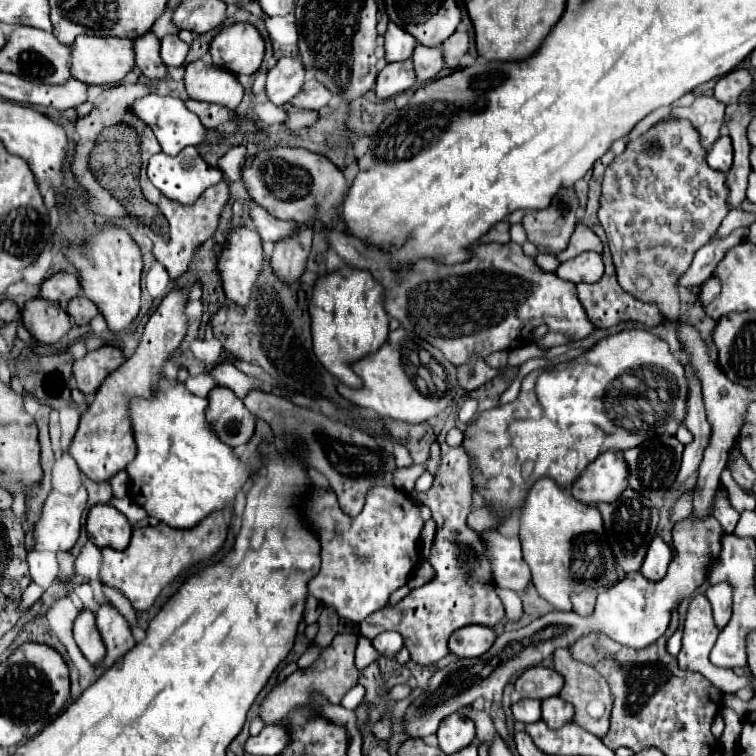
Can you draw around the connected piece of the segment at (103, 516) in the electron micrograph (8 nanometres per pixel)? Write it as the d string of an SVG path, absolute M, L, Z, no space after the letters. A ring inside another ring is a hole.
M96 504L90 508L88 518L86 518L86 532L88 532L88 540L100 548L114 548L114 550L124 550L130 544L130 536L132 536L132 526L128 522L128 518L116 510L110 504Z

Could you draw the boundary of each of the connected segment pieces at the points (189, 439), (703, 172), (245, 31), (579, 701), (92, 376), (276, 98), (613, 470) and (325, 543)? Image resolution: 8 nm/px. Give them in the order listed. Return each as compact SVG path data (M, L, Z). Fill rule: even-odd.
M160 378L150 400L134 400L130 418L138 446L136 458L126 466L132 480L130 496L150 518L174 528L194 528L206 516L236 504L238 492L248 482L252 470L220 442L206 422L208 400L198 398L180 382Z
M668 120L654 124L646 134L628 142L626 150L614 158L608 166L604 184L598 220L606 230L608 246L614 258L618 272L618 284L632 296L642 302L656 302L662 314L678 324L678 286L676 280L690 266L694 252L702 248L716 232L724 216L728 214L728 188L726 174L712 170L706 164L706 150L700 146L698 132L686 120ZM646 278L650 286L640 290L636 282Z
M250 22L224 26L210 42L212 62L236 76L254 74L264 60L264 38Z
M558 648L554 652L554 668L566 678L566 686L562 688L560 696L566 702L574 704L574 710L576 710L574 722L580 726L586 726L586 730L592 732L594 736L604 736L608 732L608 716L612 708L612 694L606 680L594 668L574 660L568 648Z
M100 346L98 350L88 352L82 360L74 362L76 388L86 396L94 394L104 382L104 378L118 370L124 362L126 358L122 350L114 346Z
M290 56L280 58L278 64L268 70L268 80L266 80L268 98L274 104L282 106L302 90L304 80L306 80L306 70L302 62Z
M618 452L600 454L572 484L572 496L586 504L614 502L628 488L628 466Z
M310 486L310 490L300 496L298 512L300 512L302 520L306 522L306 526L312 528L320 540L322 568L308 582L308 594L318 598L324 606L334 608L338 618L360 624L372 612L382 610L382 606L388 604L392 592L402 588L408 582L412 570L420 562L420 532L424 526L420 508L418 508L418 504L412 502L412 498L406 492L400 492L394 486L370 486L368 494L366 494L364 510L356 518L352 518L340 510L338 498L332 490L322 490L320 486Z

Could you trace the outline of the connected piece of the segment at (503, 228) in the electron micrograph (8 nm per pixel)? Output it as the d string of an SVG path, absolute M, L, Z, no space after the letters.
M502 220L502 222L498 222L494 228L490 228L490 232L480 238L480 242L482 242L482 244L486 244L486 242L500 242L500 244L506 244L506 242L510 242L508 228L510 228L510 224L508 224L506 220Z

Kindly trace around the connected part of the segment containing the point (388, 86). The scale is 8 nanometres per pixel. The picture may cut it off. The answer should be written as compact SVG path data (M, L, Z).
M410 60L404 62L392 62L386 64L378 72L376 80L376 96L386 100L390 96L396 96L416 84L416 74L414 74L414 64Z

